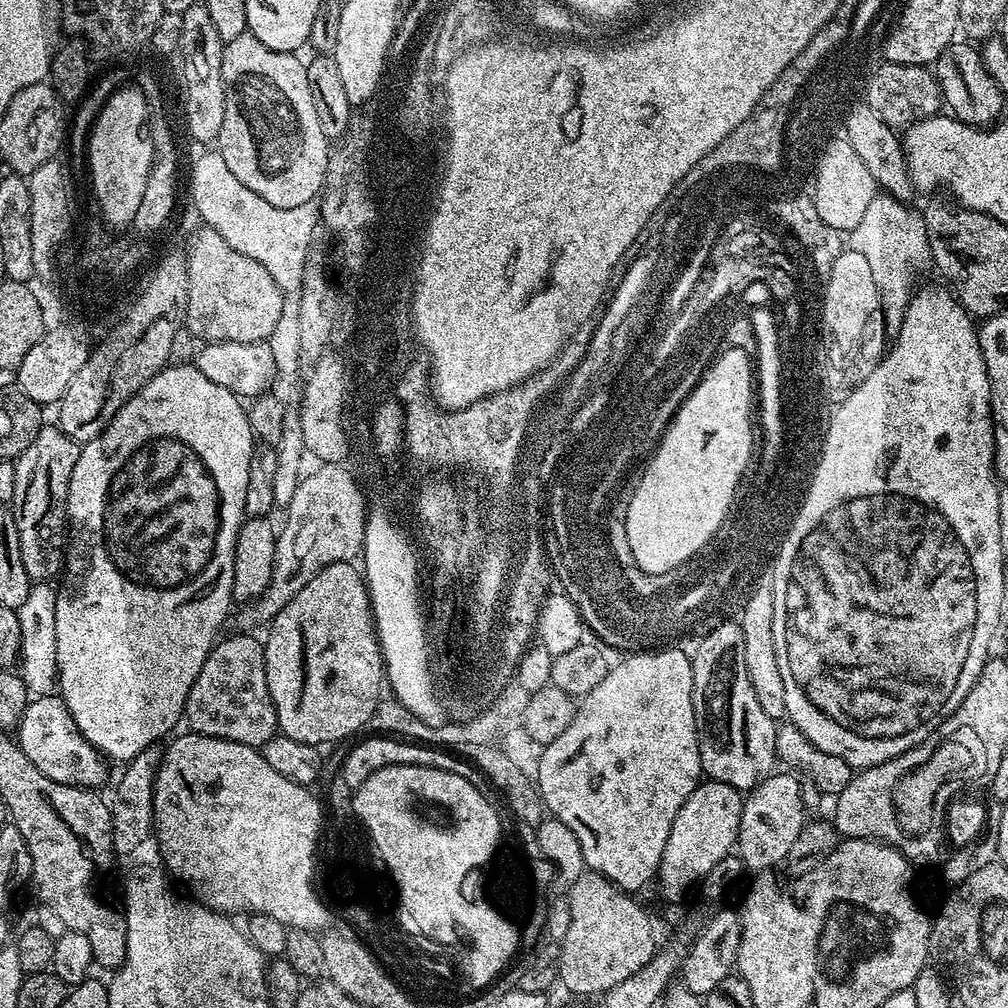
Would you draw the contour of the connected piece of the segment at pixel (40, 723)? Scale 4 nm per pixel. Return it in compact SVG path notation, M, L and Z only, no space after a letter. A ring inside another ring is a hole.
M59 695L38 696L29 699L26 710L18 725L18 743L20 749L42 770L47 779L54 782L68 783L90 789L99 789L99 784L108 776L109 765L98 749L90 746L86 738L78 730L70 710ZM105 764L105 765L104 765Z

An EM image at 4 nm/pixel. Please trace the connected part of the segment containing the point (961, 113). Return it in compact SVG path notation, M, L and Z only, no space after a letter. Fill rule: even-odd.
M954 42L934 61L934 75L940 84L940 92L947 111L956 119L973 124L975 128L988 128L1001 119L1000 112L1006 104L1002 90L998 90L998 82L990 78L989 71L980 57L980 48L971 43Z

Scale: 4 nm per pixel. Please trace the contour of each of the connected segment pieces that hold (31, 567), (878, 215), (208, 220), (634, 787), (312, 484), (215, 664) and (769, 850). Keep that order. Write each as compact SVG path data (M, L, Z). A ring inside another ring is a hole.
M42 426L38 438L22 450L14 463L14 494L10 507L18 522L18 550L22 550L22 566L33 582L52 582L63 573L66 563L66 521L68 491L74 462L78 462L81 445L58 426Z
M878 194L870 202L862 222L858 222L858 226L852 229L850 239L851 251L863 254L870 265L870 271L874 273L884 315L884 330L889 337L895 338L902 330L914 289L917 287L916 271L924 272L932 264L932 251L926 238L924 217L905 201L897 200L891 194Z
M219 150L200 155L190 170L190 194L192 202L207 227L222 235L231 249L253 258L269 271L274 282L288 294L297 293L304 273L308 270L306 258L314 230L320 224L319 199L294 207L270 206L258 194L254 194L230 173Z
M666 648L663 650L645 650L623 657L621 664L613 663L609 667L606 678L590 690L579 701L574 718L558 738L547 741L539 753L540 761L534 771L534 783L540 790L540 799L543 800L545 809L555 819L566 822L570 830L574 830L574 838L584 851L584 863L591 871L600 873L605 880L612 881L617 888L623 888L629 894L636 894L643 884L653 883L654 877L660 870L660 859L666 850L666 838L670 838L670 826L674 826L674 818L678 818L678 810L682 810L682 802L694 794L694 790L702 782L700 771L700 751L698 750L698 738L696 737L696 715L694 714L694 702L692 701L692 672L691 662L684 653L677 649Z
M327 468L312 476L296 494L291 519L283 519L274 550L274 574L263 596L241 607L241 629L256 630L259 624L267 625L326 566L334 562L355 561L364 546L366 496L361 485L350 481L348 476Z
M240 635L244 636L217 639L198 678L194 678L194 686L190 686L184 716L195 735L222 738L260 750L277 735L276 711L266 686L264 645L252 637L255 635Z
M788 770L773 771L771 776L755 784L744 796L744 809L740 823L738 855L744 861L745 869L759 874L783 865L790 852L790 846L798 839L806 823L806 809L802 802L801 781L795 780Z

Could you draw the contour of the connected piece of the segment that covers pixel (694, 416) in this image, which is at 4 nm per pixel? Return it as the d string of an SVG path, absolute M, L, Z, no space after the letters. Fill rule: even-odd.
M727 349L708 365L696 389L683 397L630 498L626 535L634 562L647 575L675 573L688 548L696 548L696 540L720 524L730 485L736 483L739 468L744 468L746 430L754 428L748 420L751 410L753 357L746 350Z

